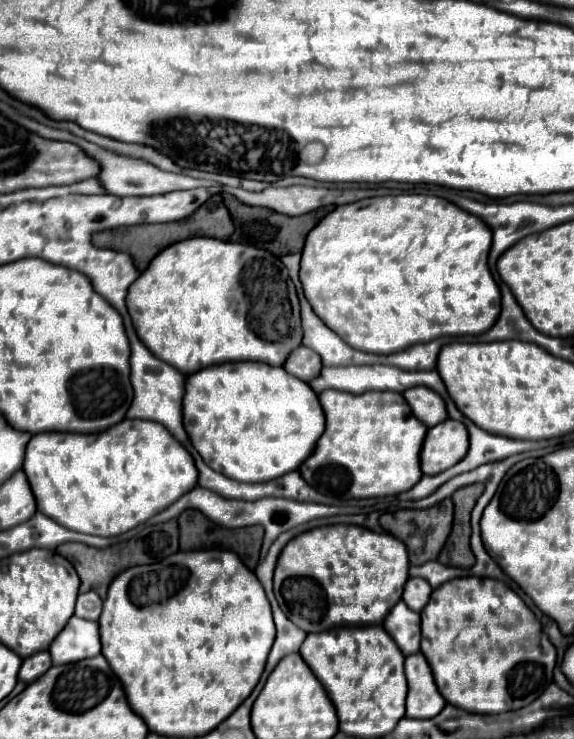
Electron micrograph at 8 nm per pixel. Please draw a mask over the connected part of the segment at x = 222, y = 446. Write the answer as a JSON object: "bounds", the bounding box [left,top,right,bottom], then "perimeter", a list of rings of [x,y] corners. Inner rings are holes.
{"bounds":[183,361,325,483],"perimeter":[[[259,361],[223,363],[187,377],[183,423],[203,461],[243,483],[267,483],[297,471],[325,431],[325,413],[309,383]]]}

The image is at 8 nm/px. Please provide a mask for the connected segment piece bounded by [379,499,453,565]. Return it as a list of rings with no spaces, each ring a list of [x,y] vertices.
[[[445,499],[439,505],[429,507],[429,509],[405,509],[405,511],[397,511],[397,513],[385,513],[385,515],[381,515],[379,523],[387,533],[391,533],[393,537],[401,539],[407,545],[411,565],[423,565],[423,563],[435,561],[439,557],[439,551],[443,549],[443,545],[451,533],[453,503],[451,503],[451,499]]]

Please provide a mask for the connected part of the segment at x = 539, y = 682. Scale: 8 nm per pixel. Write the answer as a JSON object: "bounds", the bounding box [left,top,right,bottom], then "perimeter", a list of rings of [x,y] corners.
{"bounds":[421,577,557,713],"perimeter":[[[461,577],[433,589],[431,601],[421,611],[421,653],[429,659],[435,683],[447,703],[471,713],[505,713],[533,703],[549,683],[557,653],[543,633],[535,613],[503,581],[483,577]]]}

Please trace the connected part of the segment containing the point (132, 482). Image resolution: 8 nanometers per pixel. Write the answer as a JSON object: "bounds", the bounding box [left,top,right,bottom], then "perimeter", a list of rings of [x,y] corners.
{"bounds":[23,419,197,537],"perimeter":[[[123,419],[97,435],[37,433],[29,441],[23,471],[29,475],[39,503],[37,509],[41,513],[57,519],[57,523],[73,531],[101,537],[117,537],[129,529],[135,529],[173,505],[197,485],[197,467],[189,451],[173,435],[169,435],[161,423],[145,419]]]}

